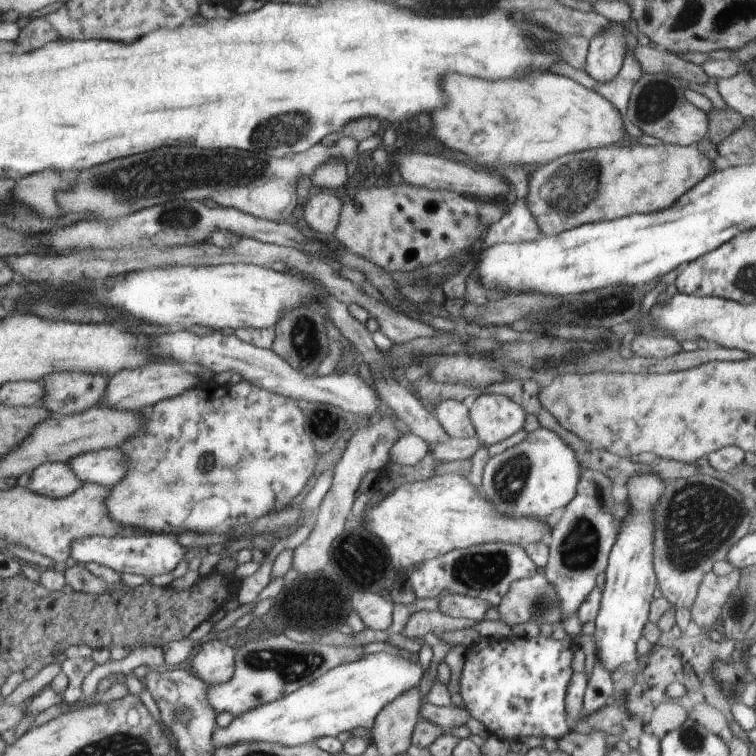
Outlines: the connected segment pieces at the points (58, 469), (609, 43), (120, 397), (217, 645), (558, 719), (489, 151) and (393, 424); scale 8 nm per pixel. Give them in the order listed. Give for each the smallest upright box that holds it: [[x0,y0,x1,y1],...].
[[27,463,84,499],[584,22,626,83],[102,362,204,411],[192,640,237,686],[459,636,571,742],[431,71,627,165],[291,414,404,575]]

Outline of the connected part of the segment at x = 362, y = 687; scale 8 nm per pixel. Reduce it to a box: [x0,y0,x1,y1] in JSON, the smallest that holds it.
[233,651,424,747]

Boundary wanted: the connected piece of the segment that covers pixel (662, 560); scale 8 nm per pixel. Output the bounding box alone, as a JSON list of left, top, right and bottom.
[653,473,752,609]

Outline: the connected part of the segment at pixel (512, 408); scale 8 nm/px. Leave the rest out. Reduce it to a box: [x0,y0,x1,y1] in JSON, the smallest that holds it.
[468,393,525,447]

